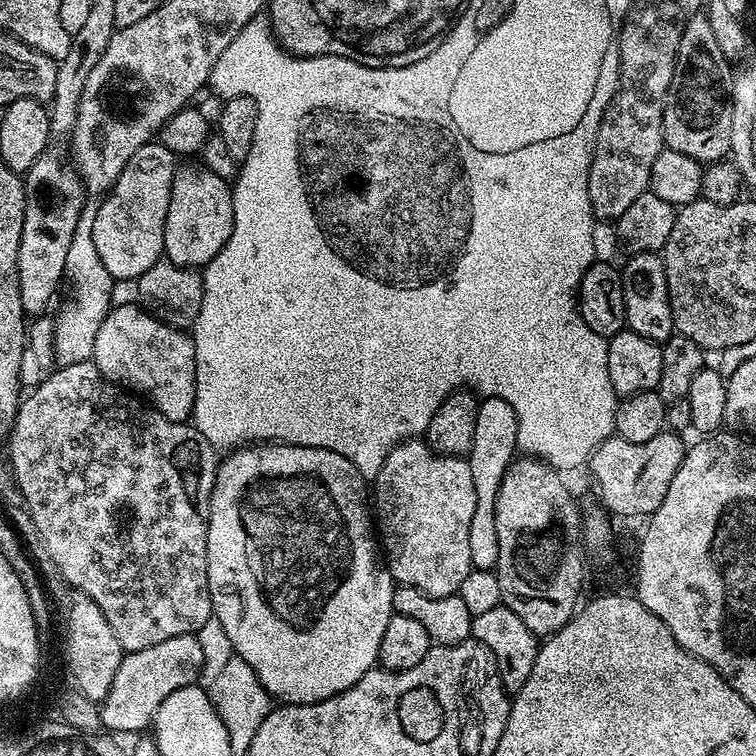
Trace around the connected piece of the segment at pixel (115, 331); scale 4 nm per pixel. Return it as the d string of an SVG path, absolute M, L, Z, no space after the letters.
M132 302L121 308L113 307L102 326L98 326L98 339L94 341L91 363L96 365L96 369L110 383L118 384L141 397L148 396L144 397L147 403L166 418L182 424L191 417L196 397L196 355L192 337L187 331L172 328L160 320L155 320L149 312Z

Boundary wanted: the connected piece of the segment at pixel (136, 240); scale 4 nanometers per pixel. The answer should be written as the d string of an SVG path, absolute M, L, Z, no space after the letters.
M143 144L134 151L122 174L118 174L115 184L101 199L105 200L99 201L94 218L94 247L113 281L135 282L164 256L166 210L170 206L170 190L177 167L178 157L166 145Z

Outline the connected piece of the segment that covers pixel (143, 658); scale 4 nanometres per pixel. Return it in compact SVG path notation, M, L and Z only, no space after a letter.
M196 634L166 638L166 642L158 642L158 646L124 654L109 693L99 705L103 727L112 734L140 732L155 721L158 706L162 706L170 694L196 684L204 668L204 648L200 638Z

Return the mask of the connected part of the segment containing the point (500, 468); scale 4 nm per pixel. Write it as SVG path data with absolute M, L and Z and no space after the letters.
M487 410L481 411L474 426L474 442L472 451L466 459L470 466L470 474L474 477L474 518L470 518L470 562L478 570L493 570L498 562L498 532L494 527L494 502L498 498L498 486L502 486L502 478L506 470L517 459L516 435L518 422L511 414L495 416Z

